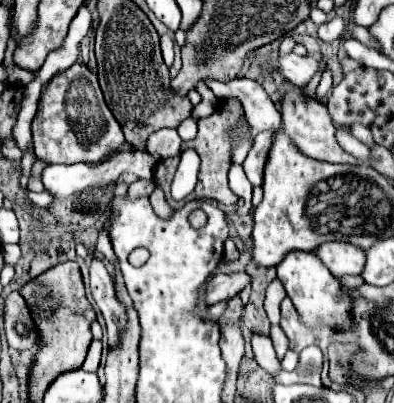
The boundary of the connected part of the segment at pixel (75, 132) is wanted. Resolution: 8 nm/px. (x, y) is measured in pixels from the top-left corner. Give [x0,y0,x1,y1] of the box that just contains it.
[31,63,125,165]

